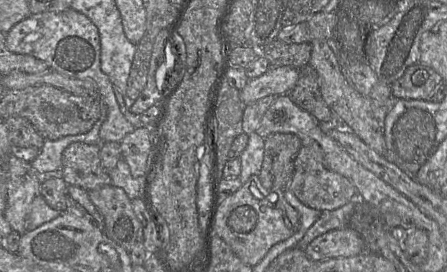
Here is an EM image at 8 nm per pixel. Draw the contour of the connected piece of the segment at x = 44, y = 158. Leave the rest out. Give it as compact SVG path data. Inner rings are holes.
M101 99L100 117L90 131L84 134L68 135L57 140L45 140L37 157L30 163L32 169L41 175L61 175L62 154L74 142L101 144L99 132L108 115L108 106Z

